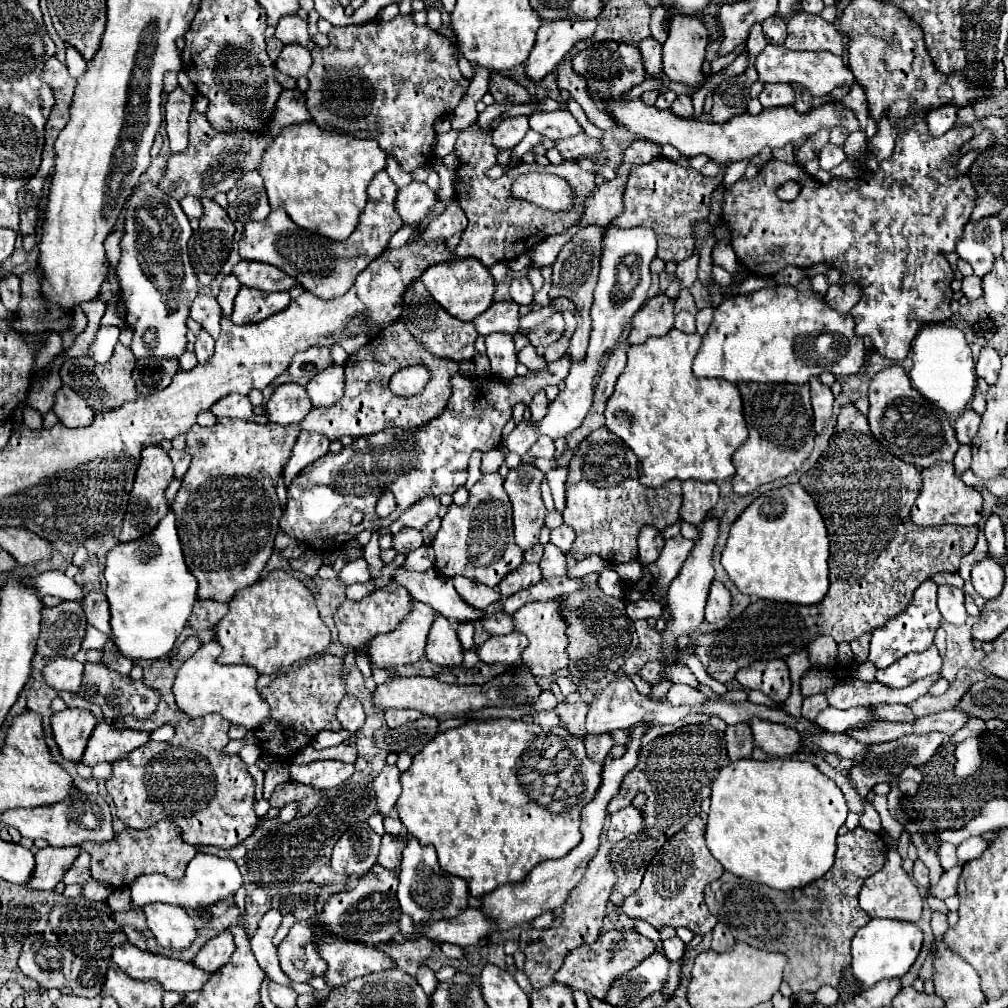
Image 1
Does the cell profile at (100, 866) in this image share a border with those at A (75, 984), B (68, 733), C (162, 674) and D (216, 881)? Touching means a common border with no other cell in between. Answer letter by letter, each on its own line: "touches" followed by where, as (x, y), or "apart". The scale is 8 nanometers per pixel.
A: apart
B: apart
C: touches (168, 821)
D: touches (164, 874)

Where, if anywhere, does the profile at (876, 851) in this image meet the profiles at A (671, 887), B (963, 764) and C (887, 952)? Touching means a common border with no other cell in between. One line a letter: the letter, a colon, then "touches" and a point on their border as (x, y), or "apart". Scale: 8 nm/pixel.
A: touches (704, 897)
B: apart
C: touches (851, 941)

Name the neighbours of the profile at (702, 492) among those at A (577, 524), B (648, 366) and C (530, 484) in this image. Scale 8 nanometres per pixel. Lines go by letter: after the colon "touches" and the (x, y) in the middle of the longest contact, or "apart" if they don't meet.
A: touches (682, 501)
B: touches (700, 481)
C: apart

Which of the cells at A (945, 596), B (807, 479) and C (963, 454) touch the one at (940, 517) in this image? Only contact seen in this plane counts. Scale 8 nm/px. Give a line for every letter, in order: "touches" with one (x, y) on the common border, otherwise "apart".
A: apart
B: touches (935, 525)
C: touches (955, 469)

